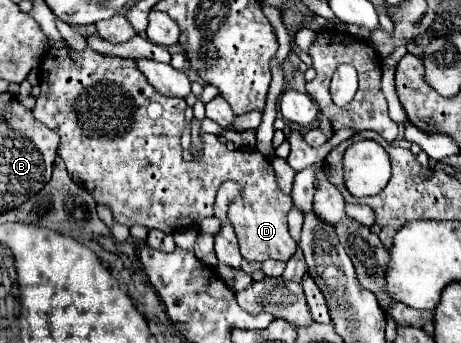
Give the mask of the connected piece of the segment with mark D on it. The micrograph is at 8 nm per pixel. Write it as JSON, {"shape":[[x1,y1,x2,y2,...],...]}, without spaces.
{"shape":[[69,46,59,50,51,48,41,62,39,86,41,94,37,96,37,104,33,108,35,118,59,134,61,140,57,152,63,158,69,174,77,174,97,202,109,204,115,222,125,226,143,224,147,228,171,234,179,228,213,216,213,202,219,186,227,180,233,180,243,186,243,192,229,204,227,218,239,238,241,256,249,262,263,262,267,258,287,262,291,254,295,254,297,242,287,230,287,212,291,210,293,202,291,196,283,194,277,186,271,162,259,152,231,152,213,134,203,136,203,148,197,152,199,158,183,160,183,148,179,140,185,128,185,100,163,96,151,88,133,60,97,54,91,48,85,52,75,52]]}

